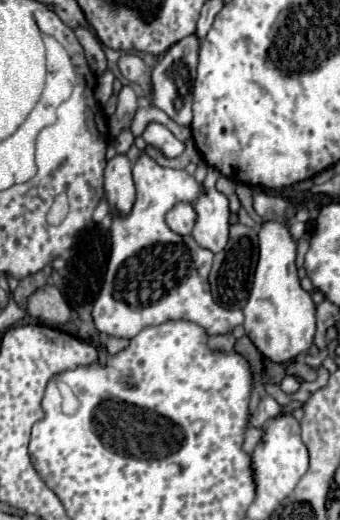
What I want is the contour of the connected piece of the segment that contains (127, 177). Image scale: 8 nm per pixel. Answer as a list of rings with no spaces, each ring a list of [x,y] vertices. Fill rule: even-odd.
[[[117,154],[105,168],[105,196],[111,208],[127,214],[135,202],[135,184],[131,176],[131,162],[125,154]]]

